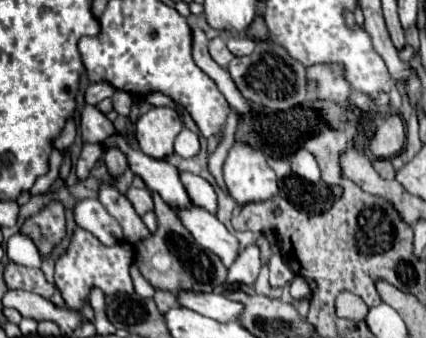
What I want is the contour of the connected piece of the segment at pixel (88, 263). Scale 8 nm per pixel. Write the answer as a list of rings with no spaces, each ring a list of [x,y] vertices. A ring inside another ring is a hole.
[[[77,227],[70,240],[67,251],[55,263],[55,286],[69,309],[81,311],[83,303],[89,299],[89,289],[101,287],[105,295],[109,293],[133,293],[133,281],[129,277],[129,265],[133,263],[133,249],[129,243],[119,243],[105,247],[97,238],[85,229]]]

